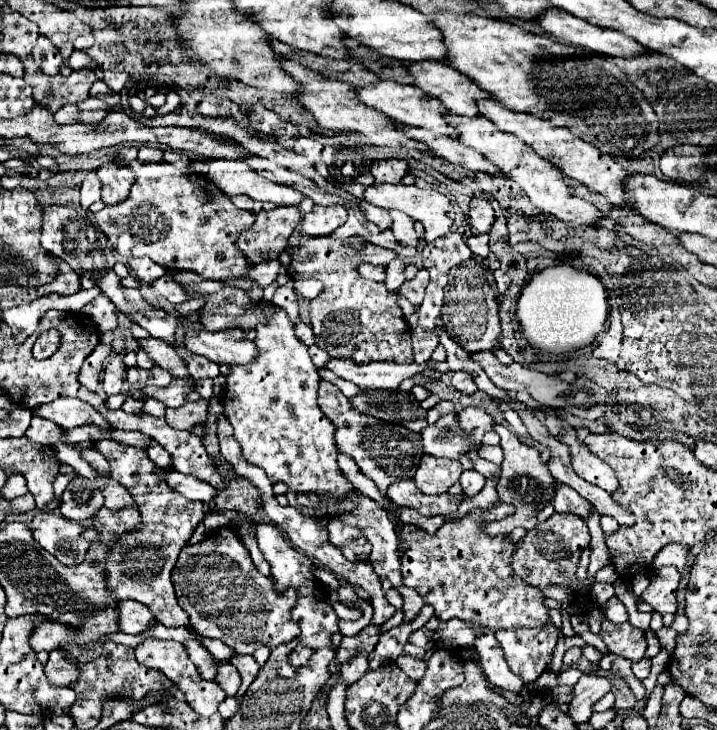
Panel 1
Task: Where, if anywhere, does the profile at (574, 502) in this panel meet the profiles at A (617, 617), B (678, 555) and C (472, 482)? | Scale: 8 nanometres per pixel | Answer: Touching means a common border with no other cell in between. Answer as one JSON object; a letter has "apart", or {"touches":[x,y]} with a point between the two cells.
{"A":"apart","B":"apart","C":"apart"}

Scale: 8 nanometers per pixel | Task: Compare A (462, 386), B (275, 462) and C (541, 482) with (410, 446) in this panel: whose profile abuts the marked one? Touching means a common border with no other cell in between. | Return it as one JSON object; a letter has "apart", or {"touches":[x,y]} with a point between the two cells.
{"A":"apart","B":{"touches":[327,416]},"C":"apart"}

